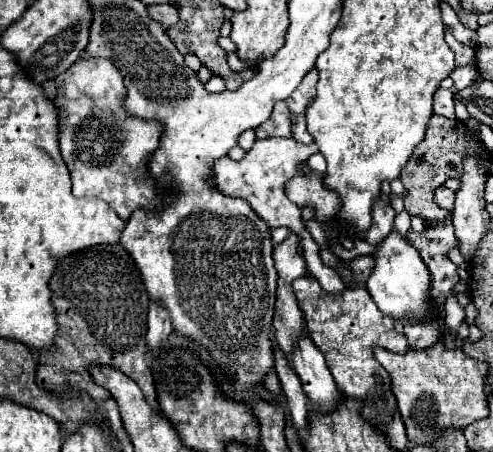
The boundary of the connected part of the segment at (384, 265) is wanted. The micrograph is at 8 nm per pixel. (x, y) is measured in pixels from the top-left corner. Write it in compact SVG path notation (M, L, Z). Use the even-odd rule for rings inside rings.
M392 229L390 235L378 245L374 253L374 271L366 281L366 289L370 291L378 309L386 315L392 315L394 319L410 313L412 323L418 323L434 315L430 299L430 273L418 251L396 229Z

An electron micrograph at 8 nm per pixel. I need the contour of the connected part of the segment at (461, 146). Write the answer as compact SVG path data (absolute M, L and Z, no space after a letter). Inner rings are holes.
M442 115L430 117L426 139L422 139L422 143L414 149L414 155L408 159L408 163L400 175L400 181L404 183L406 191L410 193L404 197L404 205L410 215L420 215L424 219L424 223L430 223L430 225L446 219L446 211L442 211L434 201L434 189L444 185L446 179L462 175L462 159L464 159L466 151L470 151L470 147L474 147L470 143L472 143L470 135L462 121L456 121L456 119L452 121Z

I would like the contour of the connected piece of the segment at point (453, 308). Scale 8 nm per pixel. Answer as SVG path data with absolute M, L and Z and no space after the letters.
M452 291L452 295L448 297L448 301L444 305L444 311L446 311L446 319L444 319L446 327L450 331L456 331L458 325L464 321L464 309L460 307L460 303L456 299L456 291Z

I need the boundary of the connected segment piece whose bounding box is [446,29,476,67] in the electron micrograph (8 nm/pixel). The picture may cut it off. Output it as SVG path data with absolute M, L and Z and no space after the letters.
M446 29L446 43L450 45L450 49L456 53L456 65L464 67L464 65L472 65L476 61L476 51L474 47L466 47L462 43L458 43L452 35L450 29Z

